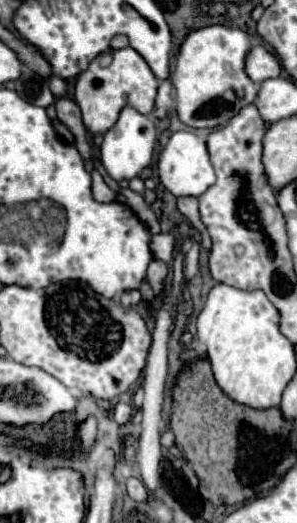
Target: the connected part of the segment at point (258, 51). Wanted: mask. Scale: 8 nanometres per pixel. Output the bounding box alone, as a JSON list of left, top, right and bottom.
[245,45,281,83]

